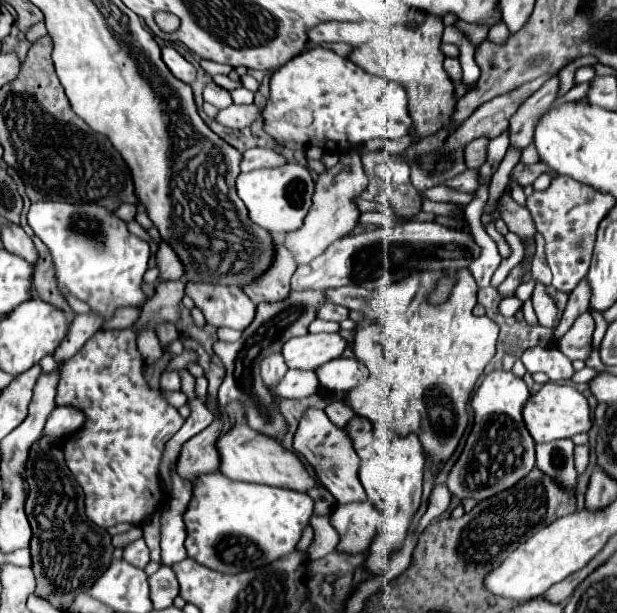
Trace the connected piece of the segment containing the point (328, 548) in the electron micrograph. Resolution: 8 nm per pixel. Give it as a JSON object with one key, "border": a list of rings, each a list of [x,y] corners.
{"border":[[[314,516],[310,524],[314,528],[314,542],[308,548],[308,556],[310,556],[310,560],[318,560],[336,550],[338,534],[332,528],[328,516]]]}

